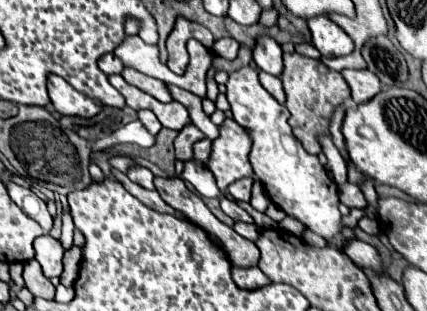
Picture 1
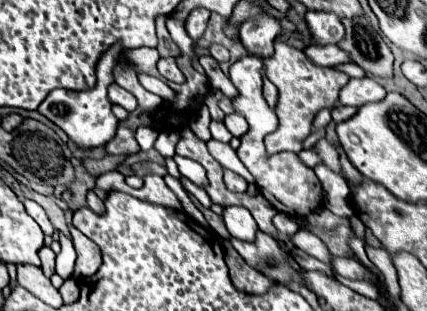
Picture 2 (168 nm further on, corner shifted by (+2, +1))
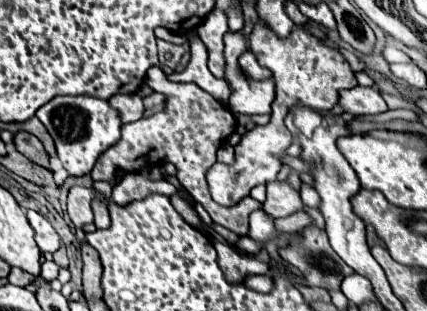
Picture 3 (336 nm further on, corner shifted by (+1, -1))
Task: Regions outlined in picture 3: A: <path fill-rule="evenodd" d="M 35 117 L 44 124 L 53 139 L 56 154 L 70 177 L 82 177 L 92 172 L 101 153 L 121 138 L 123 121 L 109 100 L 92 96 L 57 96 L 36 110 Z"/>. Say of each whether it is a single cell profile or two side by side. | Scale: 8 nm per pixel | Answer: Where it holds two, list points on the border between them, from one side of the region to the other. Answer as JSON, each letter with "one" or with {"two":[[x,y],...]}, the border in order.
{"A":"one"}

